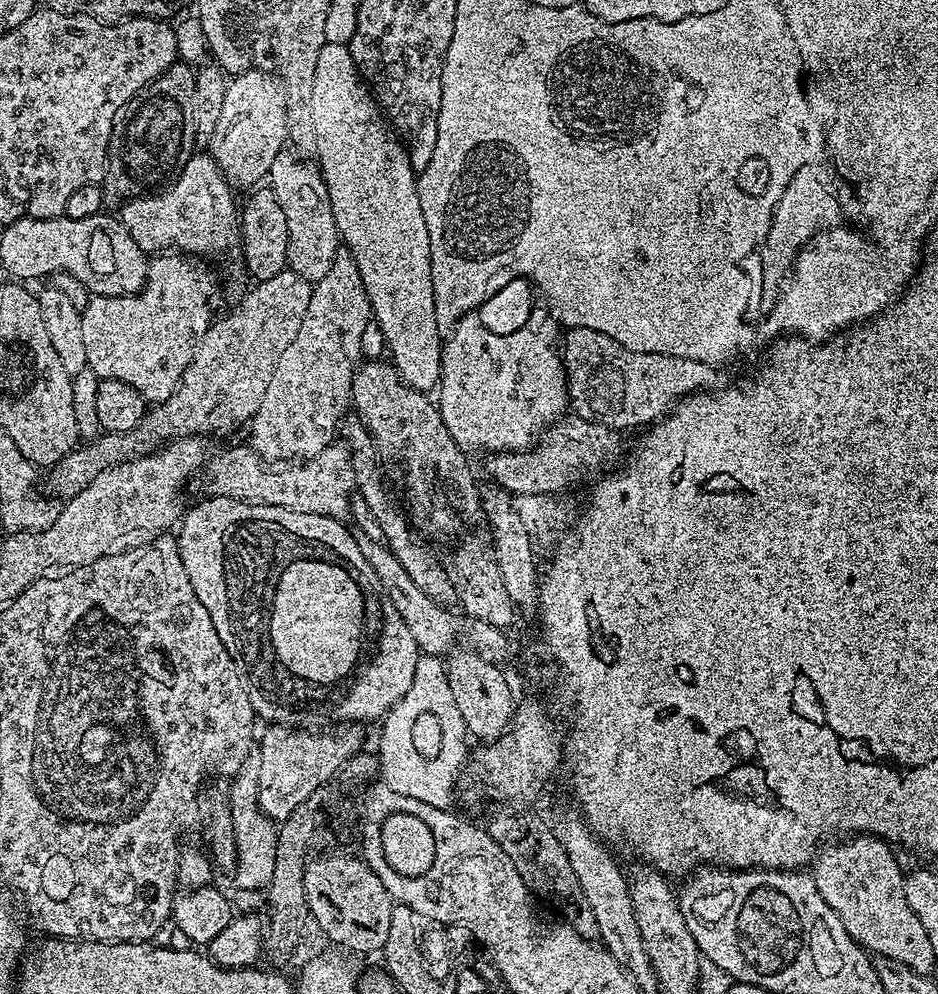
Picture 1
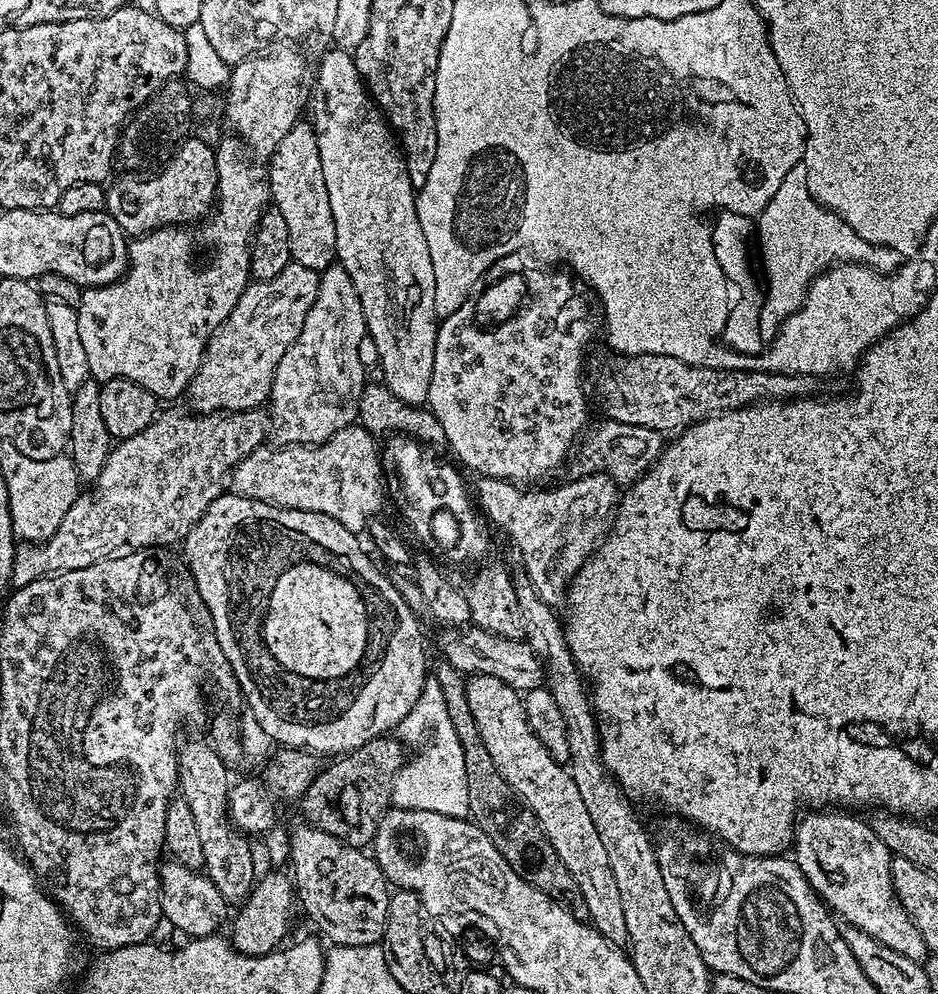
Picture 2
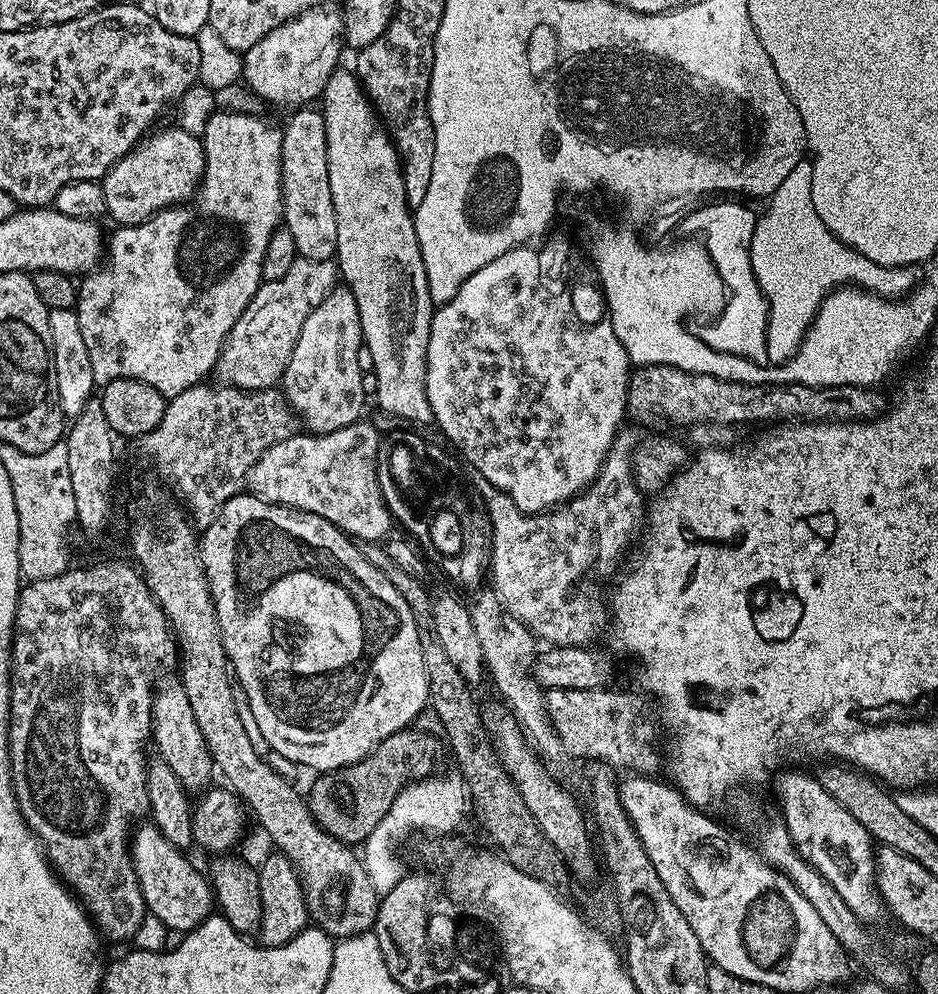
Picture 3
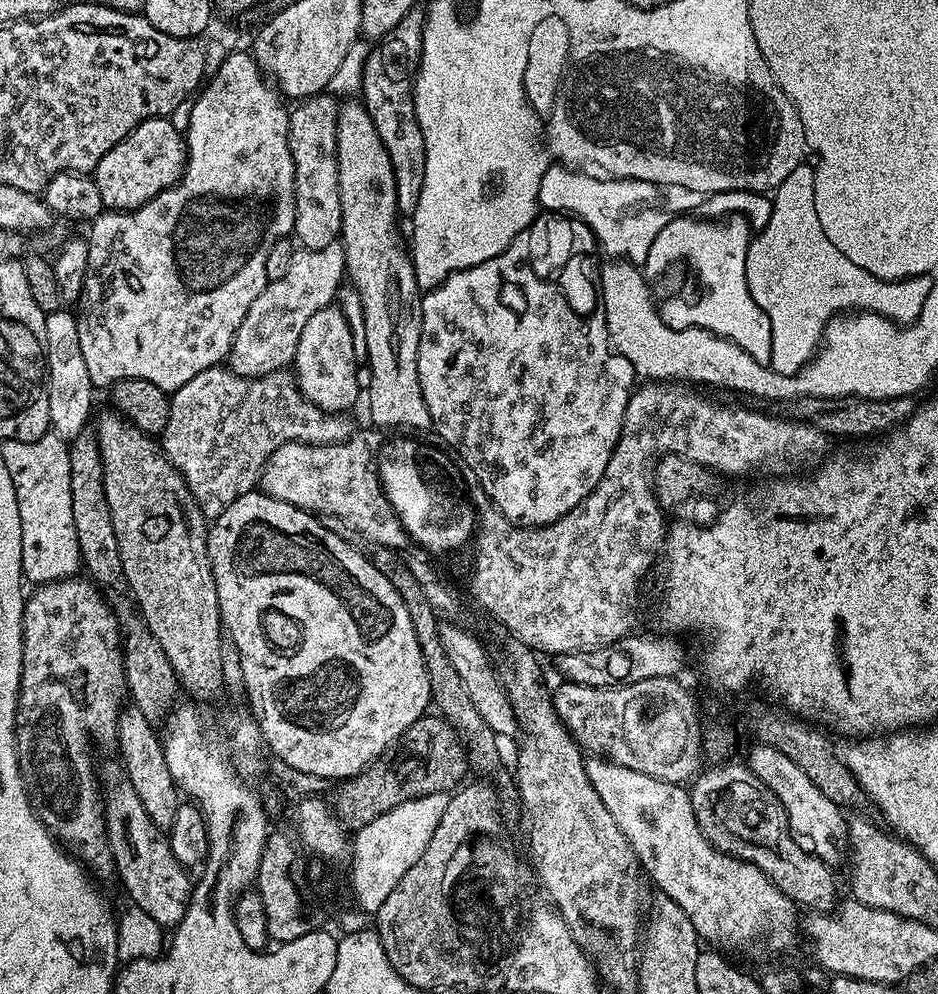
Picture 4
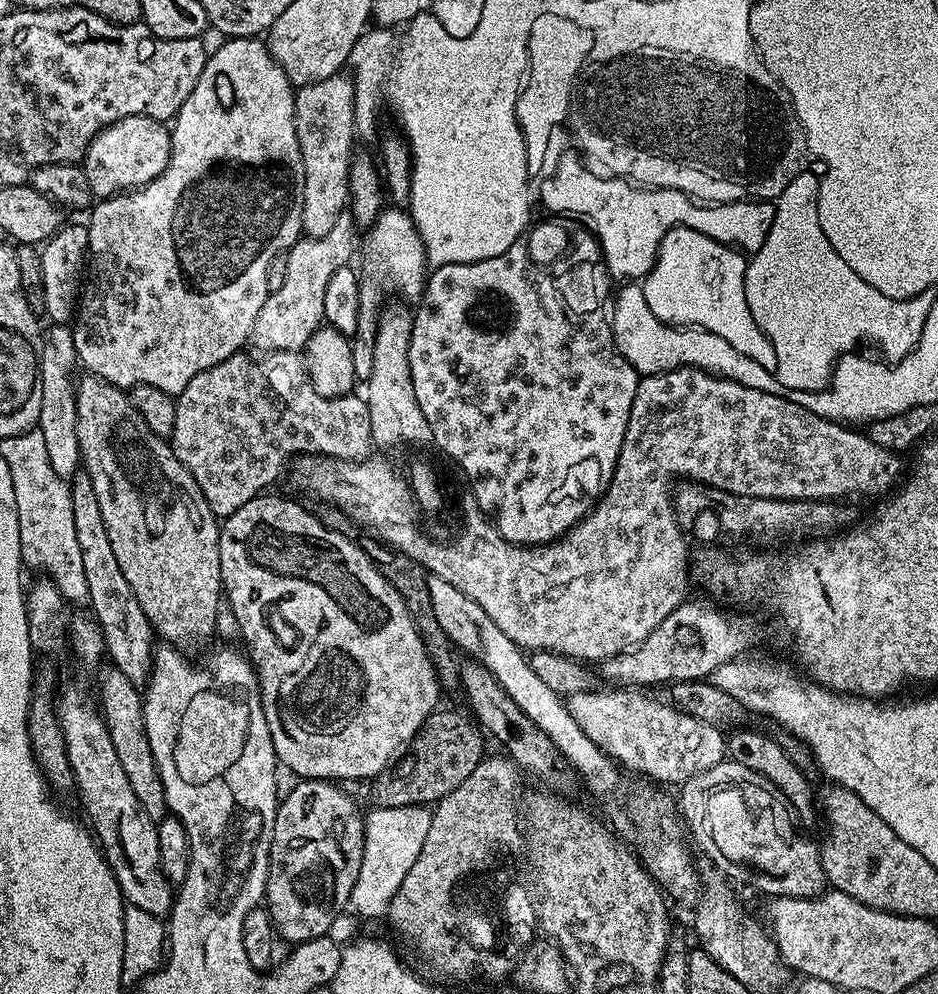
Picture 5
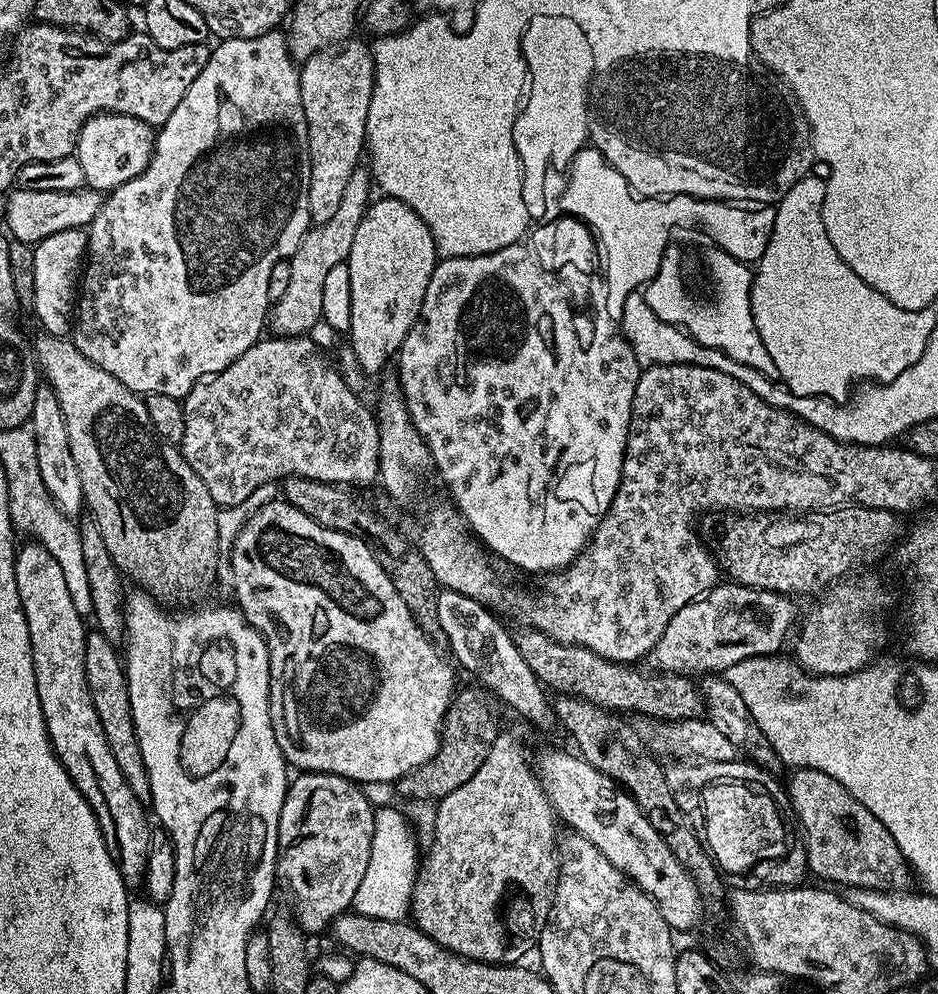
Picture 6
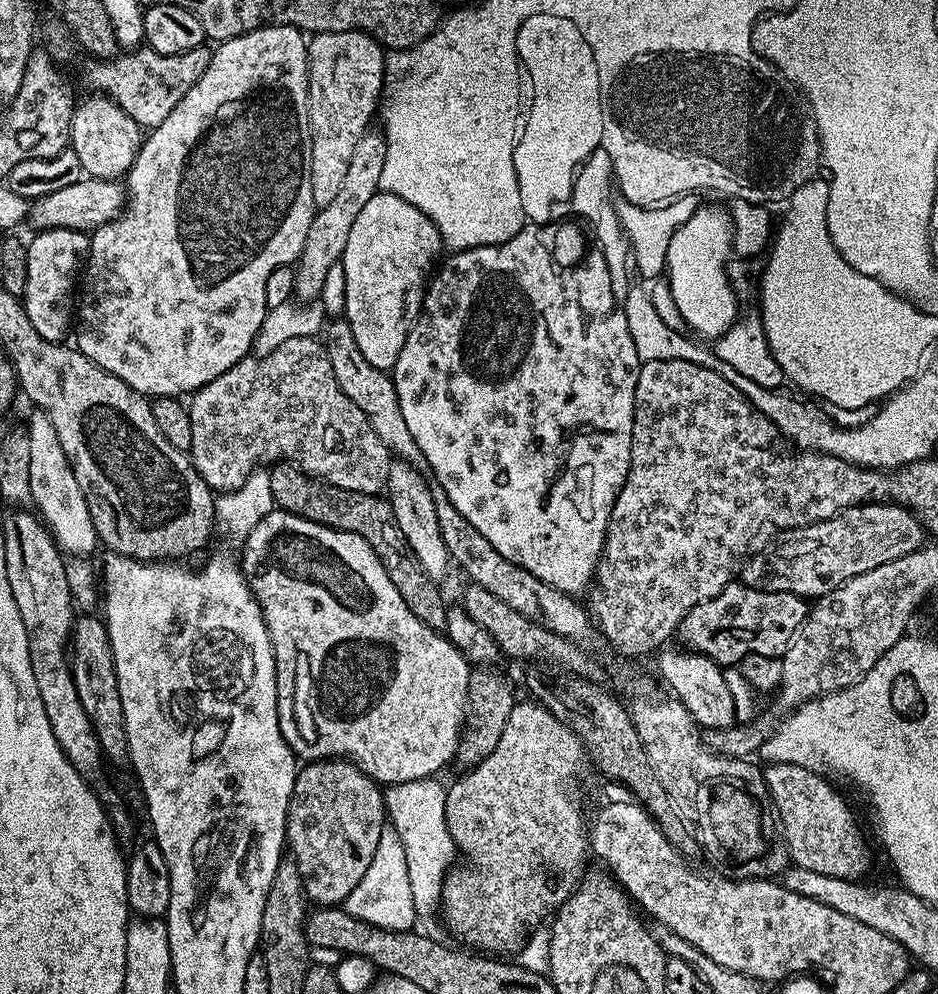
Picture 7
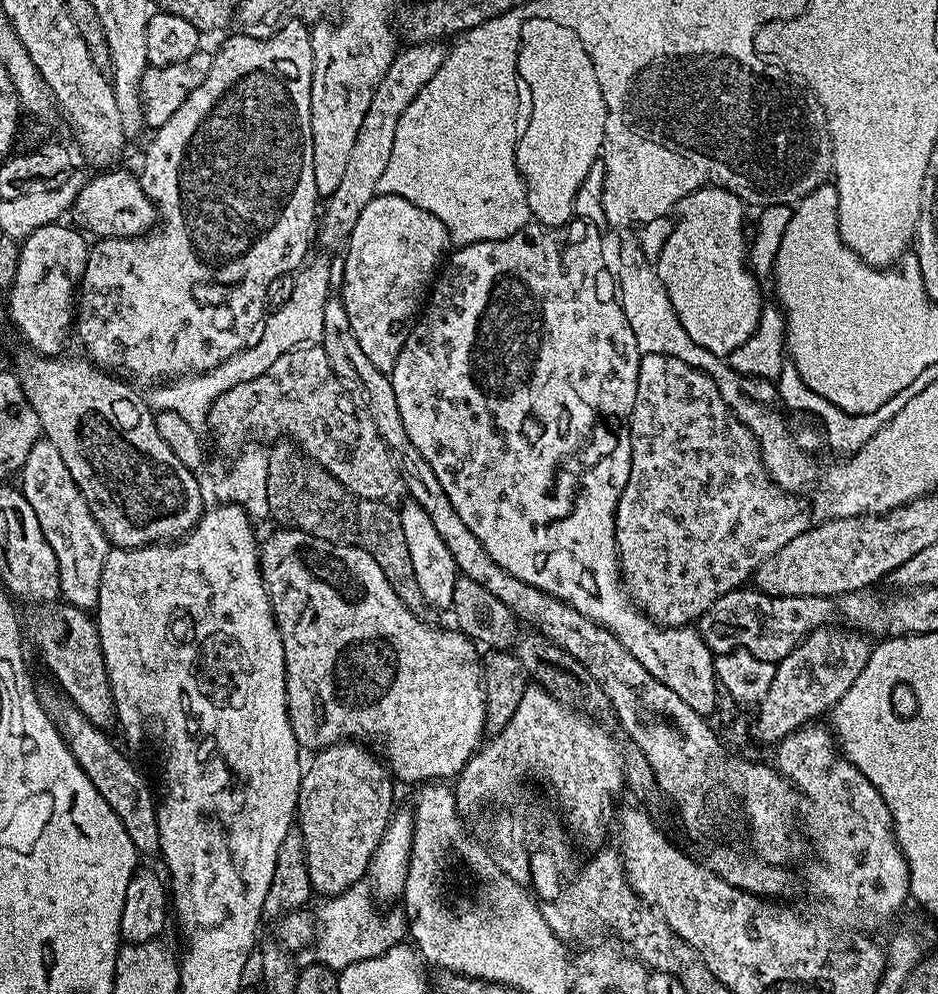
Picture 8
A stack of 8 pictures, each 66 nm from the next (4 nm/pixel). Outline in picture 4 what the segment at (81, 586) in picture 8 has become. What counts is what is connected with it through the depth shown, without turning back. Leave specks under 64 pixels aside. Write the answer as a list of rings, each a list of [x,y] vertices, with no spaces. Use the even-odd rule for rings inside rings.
[[[67,311],[50,312],[46,315],[46,387],[50,402],[51,431],[70,442],[89,425],[93,415],[94,385],[90,382],[90,373],[86,370],[86,361],[82,355],[82,345],[78,342],[76,317],[71,311]]]

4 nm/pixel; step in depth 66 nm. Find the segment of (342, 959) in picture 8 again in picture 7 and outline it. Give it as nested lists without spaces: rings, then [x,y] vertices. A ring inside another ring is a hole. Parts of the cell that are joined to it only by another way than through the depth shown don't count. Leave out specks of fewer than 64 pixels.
[[[386,826],[378,840],[378,848],[369,869],[358,886],[347,896],[344,909],[356,920],[375,928],[393,932],[409,932],[417,925],[414,898],[411,897],[409,871],[406,865],[405,847],[395,828]]]

